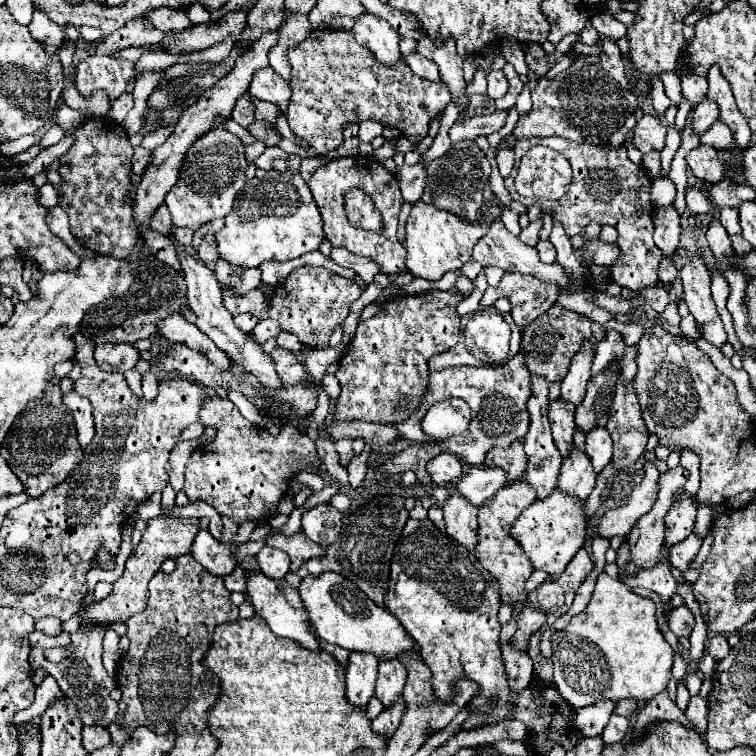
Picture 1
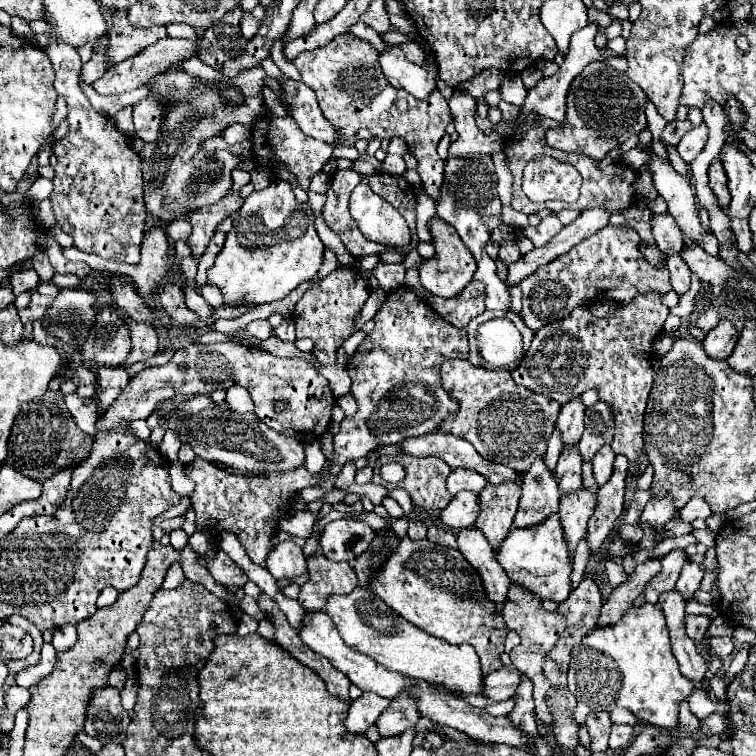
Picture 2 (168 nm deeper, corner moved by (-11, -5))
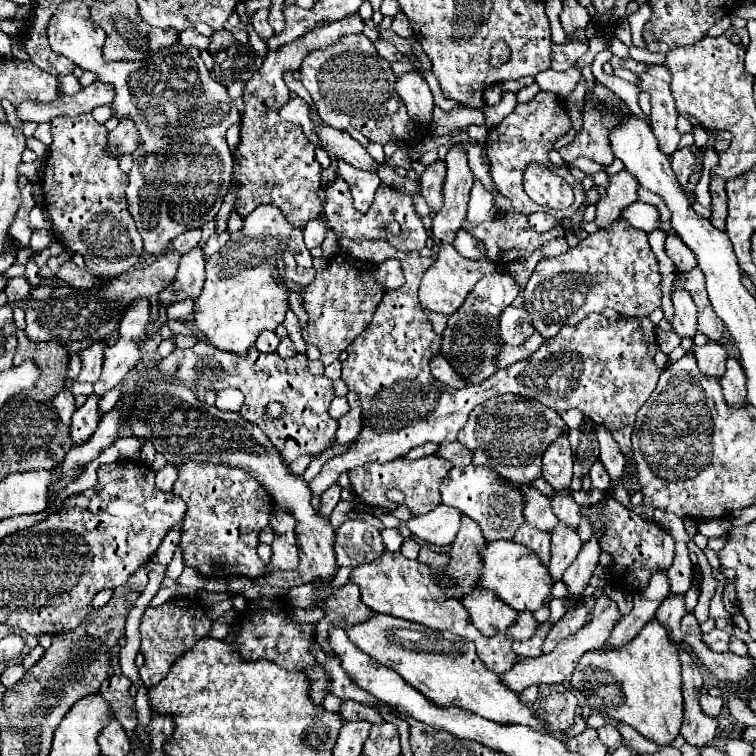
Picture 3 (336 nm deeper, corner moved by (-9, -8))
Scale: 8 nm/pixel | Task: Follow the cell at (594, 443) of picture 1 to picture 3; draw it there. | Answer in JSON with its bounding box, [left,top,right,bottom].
[589,460,611,492]

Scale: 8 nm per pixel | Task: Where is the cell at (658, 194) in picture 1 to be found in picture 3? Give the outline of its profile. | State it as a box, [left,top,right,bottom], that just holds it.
[621,202,661,232]

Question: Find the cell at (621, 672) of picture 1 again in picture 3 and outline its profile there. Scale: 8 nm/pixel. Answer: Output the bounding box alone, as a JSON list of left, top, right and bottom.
[569,618,683,746]

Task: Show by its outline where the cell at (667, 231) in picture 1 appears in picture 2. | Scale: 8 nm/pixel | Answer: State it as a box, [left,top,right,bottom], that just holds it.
[667,253,691,295]

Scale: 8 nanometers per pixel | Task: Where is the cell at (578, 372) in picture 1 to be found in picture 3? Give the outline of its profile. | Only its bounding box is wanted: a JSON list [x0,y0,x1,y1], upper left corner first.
[543,430,573,490]

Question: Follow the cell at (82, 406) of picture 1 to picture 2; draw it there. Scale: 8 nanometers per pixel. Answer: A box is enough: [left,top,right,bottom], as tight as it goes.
[65,393,97,435]

